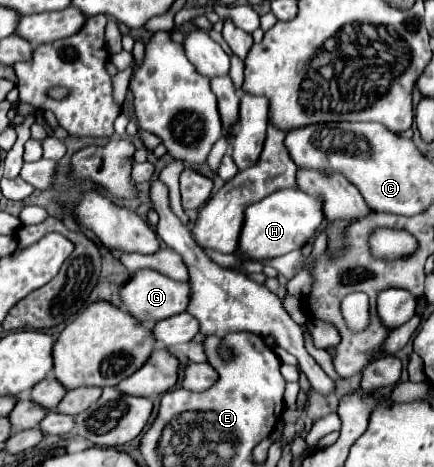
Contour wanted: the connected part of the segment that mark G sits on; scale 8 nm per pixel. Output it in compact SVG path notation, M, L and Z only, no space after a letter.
M143 268L139 272L135 272L135 276L131 276L131 280L119 290L119 298L127 310L127 314L131 314L135 320L139 320L145 326L153 326L155 322L181 314L187 308L189 302L189 284L187 282L177 282L171 280L167 276L163 276L157 270L151 268Z

